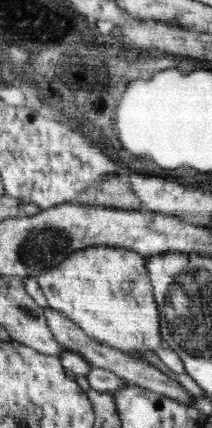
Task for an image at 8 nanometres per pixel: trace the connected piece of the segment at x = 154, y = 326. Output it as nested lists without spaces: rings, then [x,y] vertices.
[[[84,247],[36,278],[49,307],[73,321],[94,341],[130,353],[155,352],[162,347],[160,313],[143,255],[122,247]]]

